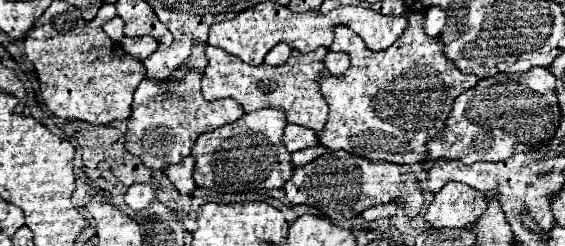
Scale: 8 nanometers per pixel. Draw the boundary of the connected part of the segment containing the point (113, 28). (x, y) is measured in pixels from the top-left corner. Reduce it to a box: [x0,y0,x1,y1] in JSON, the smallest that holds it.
[102,16,124,42]

